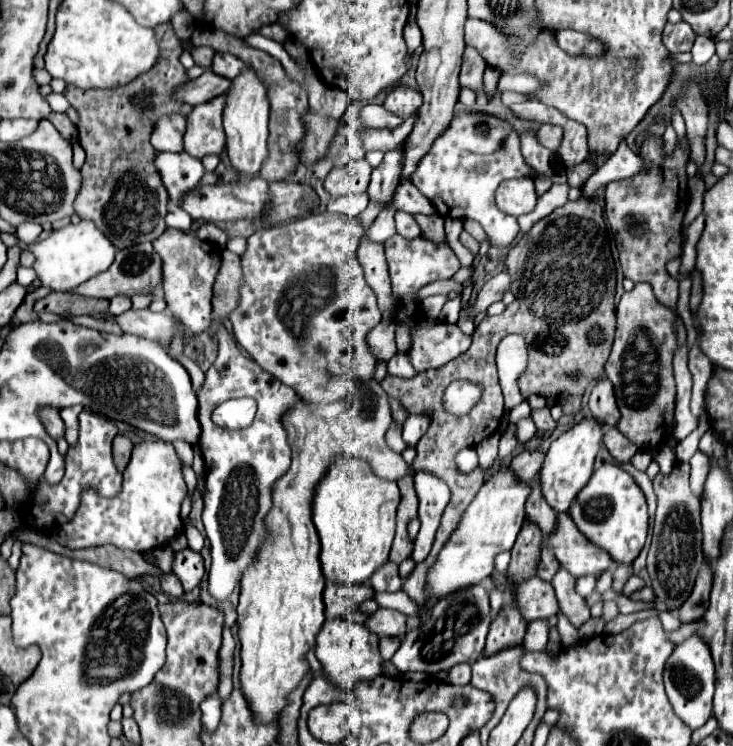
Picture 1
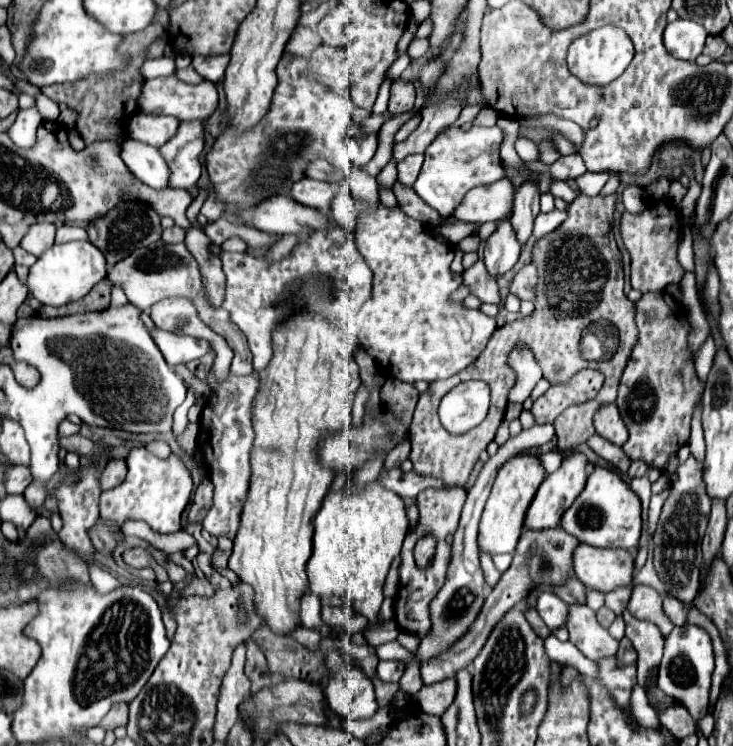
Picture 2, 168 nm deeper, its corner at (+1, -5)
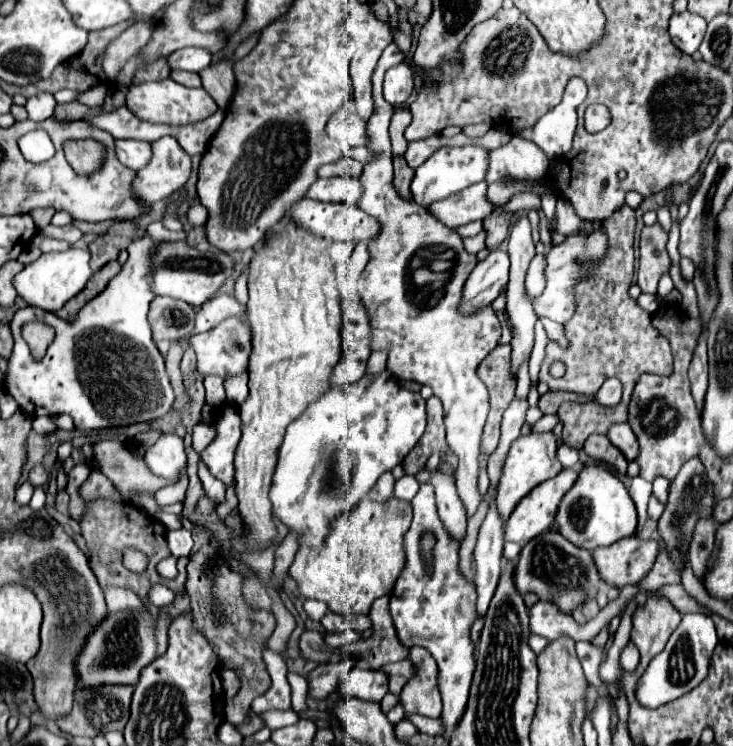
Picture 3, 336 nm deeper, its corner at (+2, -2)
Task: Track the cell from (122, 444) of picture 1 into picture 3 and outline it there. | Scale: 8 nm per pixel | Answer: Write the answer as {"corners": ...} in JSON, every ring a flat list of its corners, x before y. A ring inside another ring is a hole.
{"corners":[[91,472,89,474,89,478,79,488,79,496,83,500,93,500,93,498,99,498,99,496,107,496,111,500,121,500,121,496,117,494,111,480,105,478,101,472]]}

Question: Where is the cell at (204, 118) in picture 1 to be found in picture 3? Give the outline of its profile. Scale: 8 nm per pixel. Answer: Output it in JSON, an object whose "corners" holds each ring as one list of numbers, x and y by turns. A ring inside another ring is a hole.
{"corners":[[173,136,151,142,151,160,133,180,133,196,145,204,165,200,177,192,191,174,191,158]]}

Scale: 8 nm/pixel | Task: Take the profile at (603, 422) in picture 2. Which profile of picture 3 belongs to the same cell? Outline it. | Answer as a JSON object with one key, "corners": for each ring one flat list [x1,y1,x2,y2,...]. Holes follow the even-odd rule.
{"corners":[[613,424,607,438,625,454,625,458,629,462,633,462,637,458,637,452,639,452,639,444,637,444,637,438,633,434,633,430,629,428,629,424]]}

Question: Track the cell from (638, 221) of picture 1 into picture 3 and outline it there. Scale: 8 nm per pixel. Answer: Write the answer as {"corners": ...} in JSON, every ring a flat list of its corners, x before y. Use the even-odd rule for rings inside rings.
{"corners":[[659,224,643,228,637,284,645,294,655,294,659,278,671,268,671,260,667,256,665,244,667,244,667,234]]}

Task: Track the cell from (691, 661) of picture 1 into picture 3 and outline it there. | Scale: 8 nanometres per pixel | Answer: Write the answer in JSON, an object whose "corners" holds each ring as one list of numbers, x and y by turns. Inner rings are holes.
{"corners":[[685,614,679,628,671,634,665,650,649,662,647,670,639,678,637,702,645,708,659,708,691,692,707,676,709,660,711,660,715,646,717,646,717,634,715,634,715,624,711,616]]}

